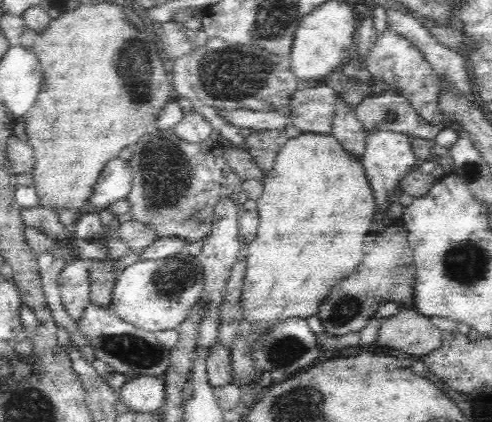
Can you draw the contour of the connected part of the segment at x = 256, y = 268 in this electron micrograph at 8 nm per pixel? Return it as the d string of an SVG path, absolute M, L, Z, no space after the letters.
M311 133L299 134L294 138L289 138L289 141L281 148L278 156L275 158L274 166L266 172L266 176L263 183L263 190L258 200L258 215L260 223L258 226L257 235L253 241L244 243L244 249L242 253L245 255L246 267L245 277L243 279L243 285L241 287L241 297L239 297L240 303L238 304L238 317L239 325L235 329L233 335L230 336L229 345L229 360L231 360L231 381L227 384L237 385L237 387L247 387L250 385L253 387L255 383L258 383L261 379L262 370L257 367L256 364L256 347L264 341L267 335L272 334L280 325L283 325L289 321L289 319L305 319L307 317L313 317L318 315L321 304L325 301L329 291L336 286L341 279L345 279L347 275L351 275L349 271L353 271L359 263L361 263L361 257L363 257L363 241L369 233L369 227L373 221L373 215L376 216L375 201L371 188L369 188L367 178L363 173L361 162L357 158L351 158L345 154L339 146L339 142L333 138L332 134L317 135Z

